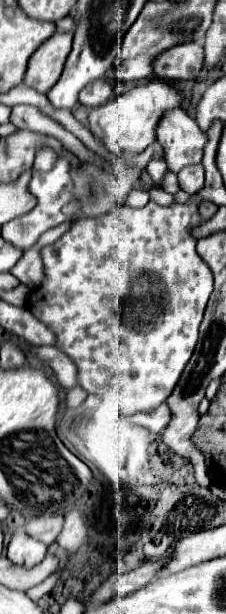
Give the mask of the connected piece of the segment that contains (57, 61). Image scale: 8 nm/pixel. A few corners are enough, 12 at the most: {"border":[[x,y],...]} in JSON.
{"border":[[54,33],[32,53],[24,85],[48,93],[60,79],[72,33]]}

